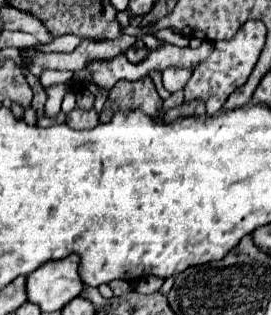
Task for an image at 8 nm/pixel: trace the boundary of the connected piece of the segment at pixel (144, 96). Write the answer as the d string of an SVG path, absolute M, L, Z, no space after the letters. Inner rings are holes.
M143 77L135 83L119 81L115 87L109 89L109 95L99 119L109 121L113 117L113 111L117 109L141 109L149 117L159 117L161 105L163 105L163 99L157 95L155 85L149 77Z

